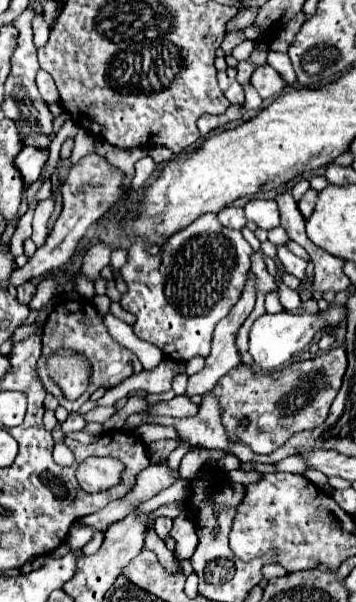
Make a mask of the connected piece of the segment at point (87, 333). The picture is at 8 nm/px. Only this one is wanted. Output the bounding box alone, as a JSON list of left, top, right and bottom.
[37,298,142,412]

